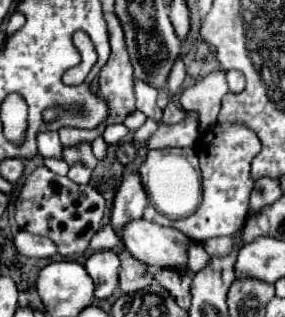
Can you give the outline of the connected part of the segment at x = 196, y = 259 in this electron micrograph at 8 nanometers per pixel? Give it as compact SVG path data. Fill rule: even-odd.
M191 242L191 246L189 246L189 270L191 272L203 270L207 266L207 260L211 260L211 258L205 252L205 248L197 242Z

